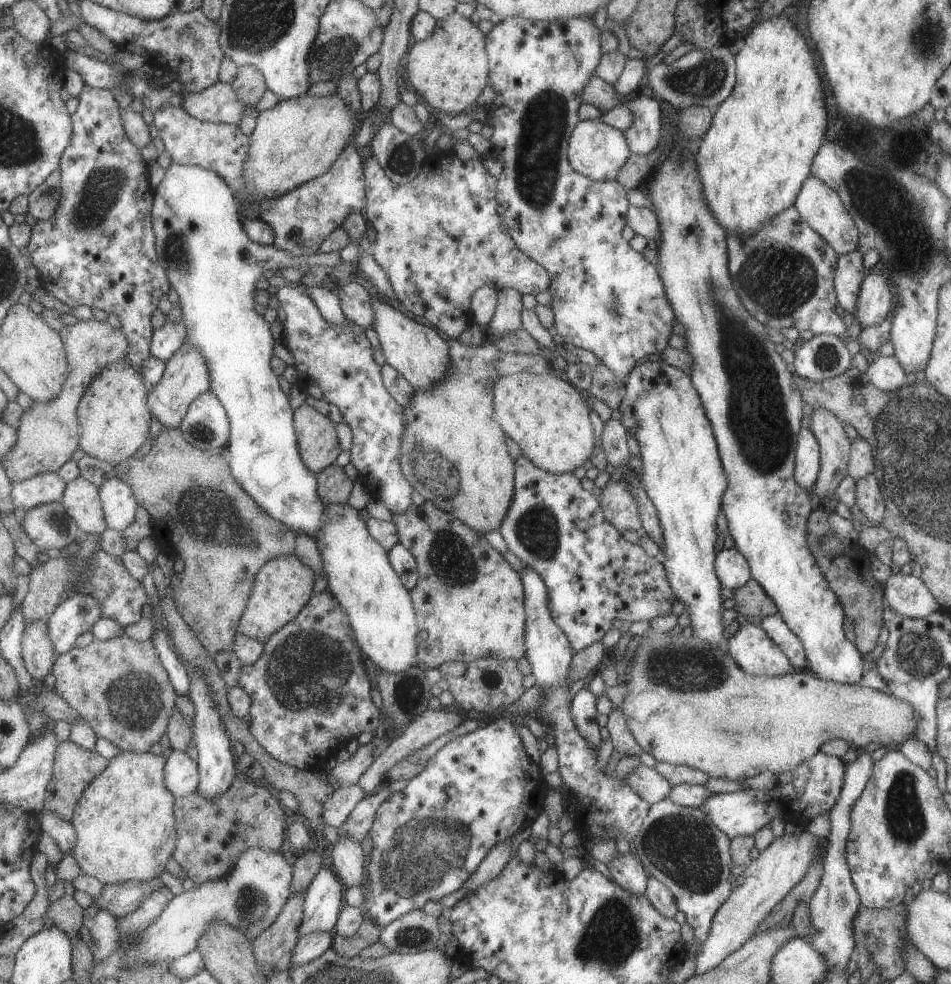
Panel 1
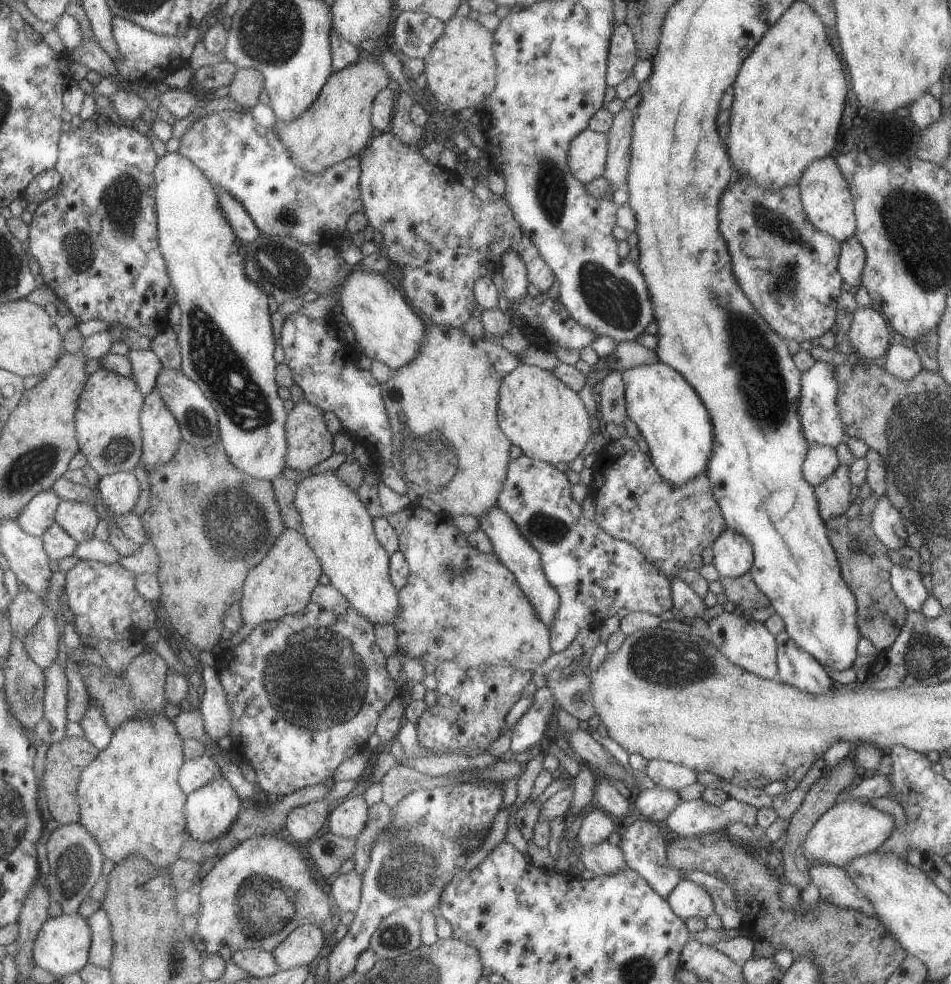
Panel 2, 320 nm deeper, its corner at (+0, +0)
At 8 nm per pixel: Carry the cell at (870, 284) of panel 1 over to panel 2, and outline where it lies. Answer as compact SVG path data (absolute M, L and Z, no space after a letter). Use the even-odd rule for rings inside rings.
M873 306L854 310L845 340L851 343L853 353L862 362L879 362L879 357L883 356L891 344L891 332L887 330L885 323L882 313Z

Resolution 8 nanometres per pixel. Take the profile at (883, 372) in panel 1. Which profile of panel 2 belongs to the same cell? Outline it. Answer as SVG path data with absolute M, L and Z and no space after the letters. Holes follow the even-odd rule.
M890 344L885 354L886 360L879 362L883 368L901 379L913 378L921 369L919 355L913 351L913 348L899 344Z

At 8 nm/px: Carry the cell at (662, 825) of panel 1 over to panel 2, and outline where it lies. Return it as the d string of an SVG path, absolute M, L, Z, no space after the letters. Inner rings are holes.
M681 879L664 898L671 910L682 920L686 918L703 918L712 915L713 904L704 888Z

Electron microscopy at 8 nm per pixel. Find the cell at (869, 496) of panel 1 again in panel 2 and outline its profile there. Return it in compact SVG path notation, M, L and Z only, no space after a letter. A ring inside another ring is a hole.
M886 495L878 498L870 515L872 531L889 551L900 553L900 548L908 546L904 527L905 519L900 511L891 506Z

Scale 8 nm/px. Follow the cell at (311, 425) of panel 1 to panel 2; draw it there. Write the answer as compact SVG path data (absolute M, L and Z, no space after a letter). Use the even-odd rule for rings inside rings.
M301 399L288 414L286 424L288 445L286 461L297 472L309 470L331 456L331 433L327 430L324 413Z

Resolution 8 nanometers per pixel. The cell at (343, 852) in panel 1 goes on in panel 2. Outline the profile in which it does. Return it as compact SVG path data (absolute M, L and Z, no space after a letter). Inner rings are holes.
M354 870L340 873L329 887L339 911L354 913L360 901L361 876Z

